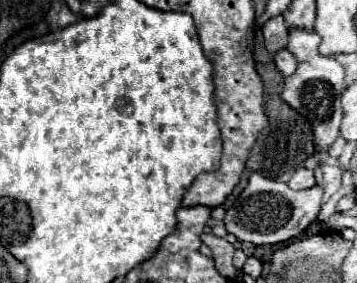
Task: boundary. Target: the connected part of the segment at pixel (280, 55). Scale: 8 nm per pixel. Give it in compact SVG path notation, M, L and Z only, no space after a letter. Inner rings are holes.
M279 50L279 52L275 52L275 56L273 56L273 60L275 60L275 64L277 64L277 70L283 74L283 76L291 76L296 71L296 59L289 52L289 50Z

